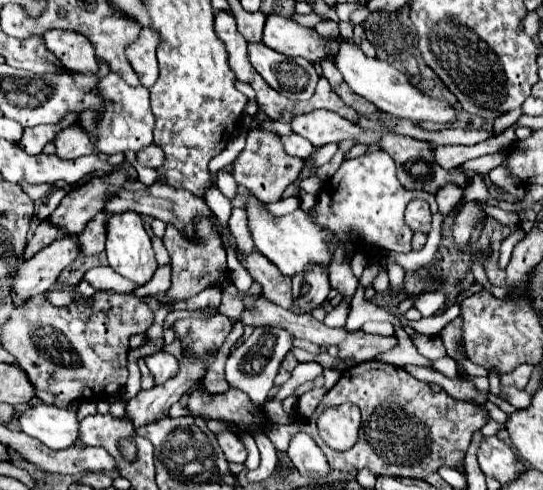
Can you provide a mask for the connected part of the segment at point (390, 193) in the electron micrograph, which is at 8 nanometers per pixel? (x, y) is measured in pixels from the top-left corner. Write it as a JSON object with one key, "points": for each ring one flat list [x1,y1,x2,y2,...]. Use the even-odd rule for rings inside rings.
{"points":[[384,151,362,155,358,159,344,161,340,169,334,173,330,183,324,185,318,203,310,217,318,225,326,225,328,229,336,231,340,237,340,249,336,249,328,278,331,288,344,295,340,305,336,305,334,311,330,311,324,317,324,325,330,328,339,328,346,325,348,309,352,303,352,297,358,289,358,279,350,271,350,261,346,259,346,245,348,245,348,233,364,243,368,249,386,249,394,253,408,253,412,251,412,235,414,231,404,223,404,209,412,199,424,199,430,203,432,211,438,211,434,195,426,191,408,191,398,183,396,177,396,165,392,157]]}

